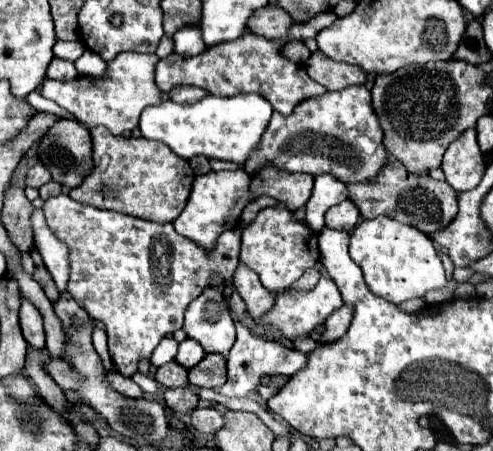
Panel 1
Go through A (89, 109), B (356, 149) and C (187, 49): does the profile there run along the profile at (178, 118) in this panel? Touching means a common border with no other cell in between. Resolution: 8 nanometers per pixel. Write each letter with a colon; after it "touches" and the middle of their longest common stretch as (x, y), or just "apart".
A: touches (144, 108)
B: touches (260, 139)
C: apart

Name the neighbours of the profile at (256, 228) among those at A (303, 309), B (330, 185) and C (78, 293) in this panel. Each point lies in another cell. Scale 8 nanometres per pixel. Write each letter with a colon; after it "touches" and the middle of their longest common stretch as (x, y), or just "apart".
A: touches (281, 289)
B: touches (308, 227)
C: touches (240, 243)

